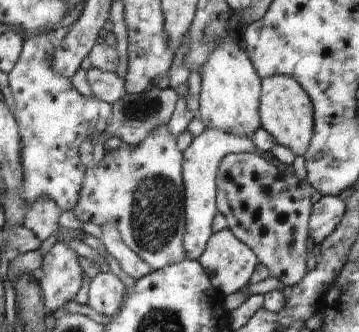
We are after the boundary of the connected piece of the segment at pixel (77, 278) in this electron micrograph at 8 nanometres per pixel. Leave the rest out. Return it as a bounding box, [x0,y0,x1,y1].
[38,241,83,316]

